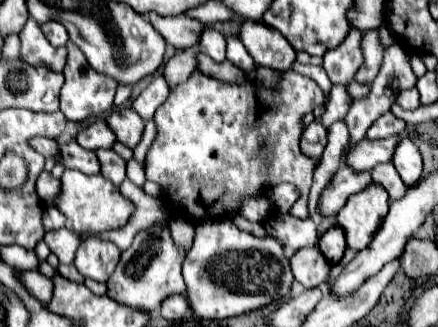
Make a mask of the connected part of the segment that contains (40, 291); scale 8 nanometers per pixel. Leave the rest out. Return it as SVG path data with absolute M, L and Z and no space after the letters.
M24 272L24 282L28 284L30 292L34 292L34 296L38 300L50 300L52 298L52 290L54 290L52 278L46 278L40 272Z

